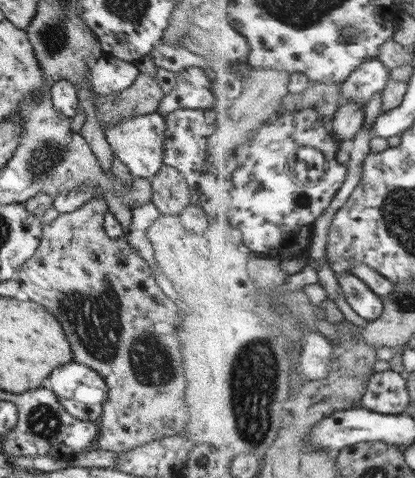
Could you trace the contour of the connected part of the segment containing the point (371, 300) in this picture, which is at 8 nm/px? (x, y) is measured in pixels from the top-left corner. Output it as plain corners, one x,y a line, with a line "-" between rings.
335,272
337,281
341,282
341,291
348,305
368,322
379,319
383,315
385,302
365,281
353,275

